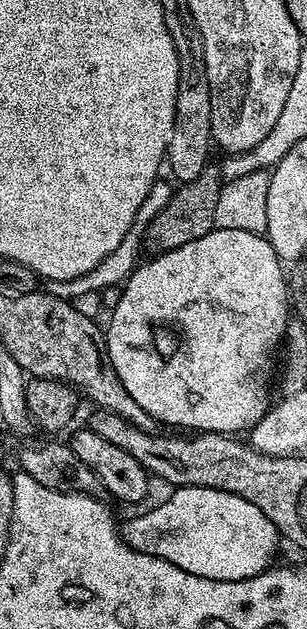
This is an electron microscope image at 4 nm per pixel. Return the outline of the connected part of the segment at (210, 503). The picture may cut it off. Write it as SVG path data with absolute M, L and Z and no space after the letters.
M176 487L169 500L137 516L131 517L120 525L123 542L135 552L147 553L173 562L179 569L198 577L215 581L243 581L259 576L272 567L281 537L275 524L253 502L229 491L213 487Z

